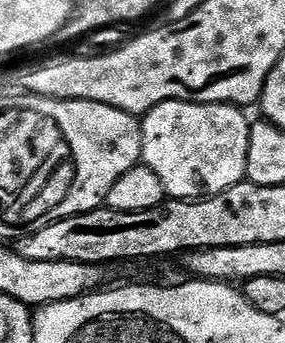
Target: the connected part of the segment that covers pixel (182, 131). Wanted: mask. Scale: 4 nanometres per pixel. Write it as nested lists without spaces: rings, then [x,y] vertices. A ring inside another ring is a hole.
[[[166,100],[152,108],[150,112],[142,117],[141,127],[143,129],[143,154],[142,163],[146,164],[157,178],[161,178],[161,186],[165,186],[168,197],[173,200],[206,200],[209,196],[216,196],[233,186],[244,183],[247,180],[247,159],[249,158],[249,134],[251,133],[252,121],[242,107],[234,104],[194,104],[184,100]]]

